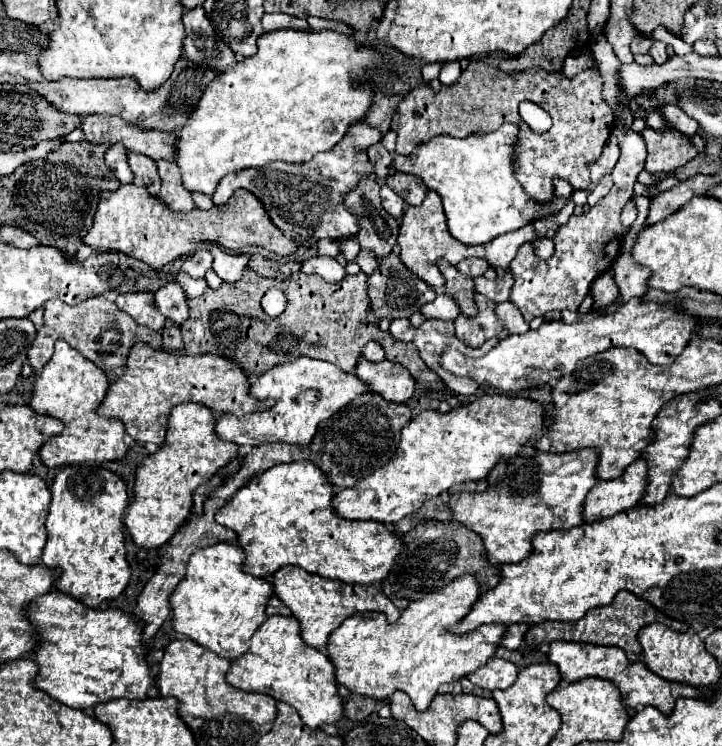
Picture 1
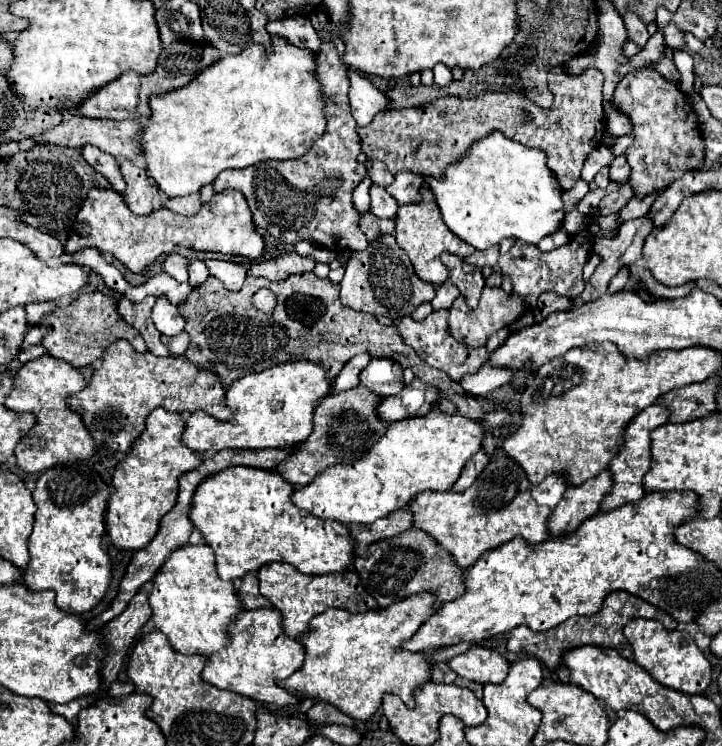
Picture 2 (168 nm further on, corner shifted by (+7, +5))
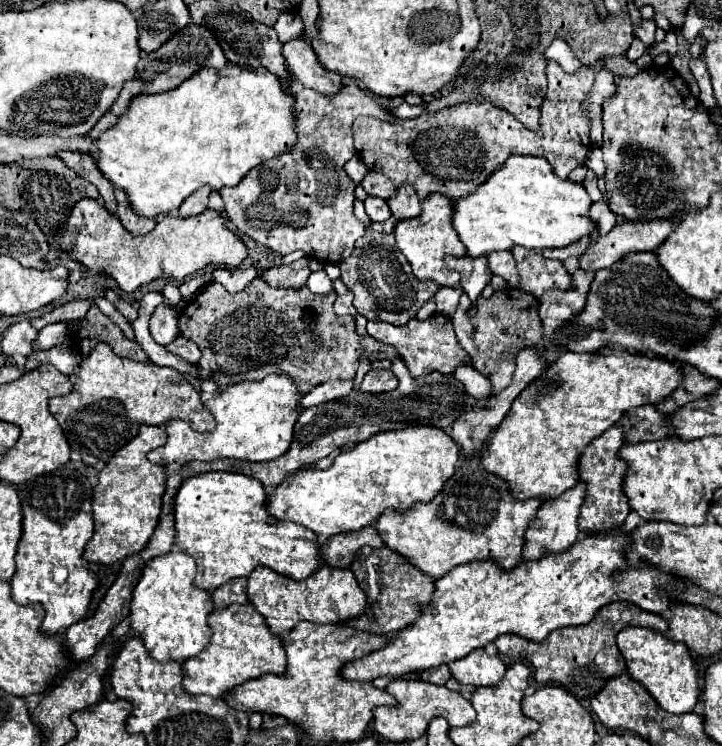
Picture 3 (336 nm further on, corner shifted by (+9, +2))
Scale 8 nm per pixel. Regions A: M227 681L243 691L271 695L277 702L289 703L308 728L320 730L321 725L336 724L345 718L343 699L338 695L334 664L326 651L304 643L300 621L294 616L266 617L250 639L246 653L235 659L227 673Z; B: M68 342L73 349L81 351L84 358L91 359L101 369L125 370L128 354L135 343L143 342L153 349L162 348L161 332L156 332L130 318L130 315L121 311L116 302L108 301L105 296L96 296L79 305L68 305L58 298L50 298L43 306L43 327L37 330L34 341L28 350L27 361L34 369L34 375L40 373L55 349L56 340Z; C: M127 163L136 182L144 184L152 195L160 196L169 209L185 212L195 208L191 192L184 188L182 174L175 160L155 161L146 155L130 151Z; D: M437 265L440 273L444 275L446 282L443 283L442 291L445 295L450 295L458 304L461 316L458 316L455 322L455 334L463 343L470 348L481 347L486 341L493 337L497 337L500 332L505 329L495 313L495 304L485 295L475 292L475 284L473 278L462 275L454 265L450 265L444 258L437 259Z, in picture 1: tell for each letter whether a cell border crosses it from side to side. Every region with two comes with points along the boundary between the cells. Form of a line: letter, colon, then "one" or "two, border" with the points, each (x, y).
A: one
B: one
C: two, border (157, 161), (157, 172), (160, 179), (159, 195)
D: two, border (475, 292), (472, 297), (476, 307), (475, 314), (471, 316), (462, 315)

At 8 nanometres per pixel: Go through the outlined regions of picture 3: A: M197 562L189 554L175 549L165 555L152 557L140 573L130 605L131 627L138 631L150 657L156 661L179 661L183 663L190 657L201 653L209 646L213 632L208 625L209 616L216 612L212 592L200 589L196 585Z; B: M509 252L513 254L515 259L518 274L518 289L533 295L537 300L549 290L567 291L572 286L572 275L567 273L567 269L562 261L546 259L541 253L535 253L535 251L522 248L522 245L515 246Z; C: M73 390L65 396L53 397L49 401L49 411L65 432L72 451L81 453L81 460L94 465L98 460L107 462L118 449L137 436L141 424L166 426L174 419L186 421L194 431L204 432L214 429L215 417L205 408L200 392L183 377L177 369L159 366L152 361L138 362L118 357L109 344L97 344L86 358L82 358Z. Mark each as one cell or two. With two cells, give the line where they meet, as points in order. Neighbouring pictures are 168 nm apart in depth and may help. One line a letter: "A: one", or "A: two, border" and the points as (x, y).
A: one
B: one
C: one

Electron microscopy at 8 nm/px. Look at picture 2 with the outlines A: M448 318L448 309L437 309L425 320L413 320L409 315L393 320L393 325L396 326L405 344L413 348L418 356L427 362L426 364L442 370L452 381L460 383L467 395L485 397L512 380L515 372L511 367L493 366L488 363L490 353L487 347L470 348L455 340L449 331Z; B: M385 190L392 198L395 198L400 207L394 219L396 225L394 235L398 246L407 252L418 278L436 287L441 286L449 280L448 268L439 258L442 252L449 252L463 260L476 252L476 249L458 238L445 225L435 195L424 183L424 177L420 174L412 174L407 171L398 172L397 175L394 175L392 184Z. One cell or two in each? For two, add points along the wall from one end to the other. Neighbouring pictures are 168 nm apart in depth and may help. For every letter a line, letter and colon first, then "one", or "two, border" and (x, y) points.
A: two, border (487, 363), (484, 363), (473, 373), (466, 373), (459, 380), (460, 382)
B: two, border (424, 183), (418, 190), (421, 199), (418, 202), (404, 204), (400, 207)

